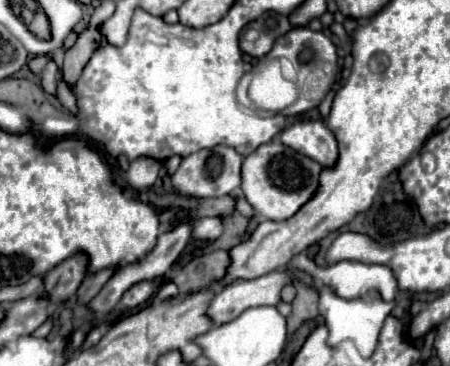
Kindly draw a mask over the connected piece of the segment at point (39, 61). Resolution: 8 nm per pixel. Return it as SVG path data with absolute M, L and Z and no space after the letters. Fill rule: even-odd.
M35 56L35 58L31 58L31 60L27 62L27 68L31 70L31 74L35 74L35 76L41 76L49 60L51 60L51 56Z

